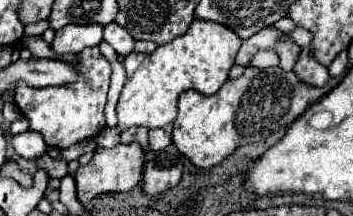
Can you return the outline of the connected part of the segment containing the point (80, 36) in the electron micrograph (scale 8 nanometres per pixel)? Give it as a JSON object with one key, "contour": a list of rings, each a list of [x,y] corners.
{"contour":[[[69,24],[55,34],[51,46],[57,54],[79,54],[81,50],[97,46],[103,40],[103,28],[105,26],[99,24],[87,24],[87,26]]]}

